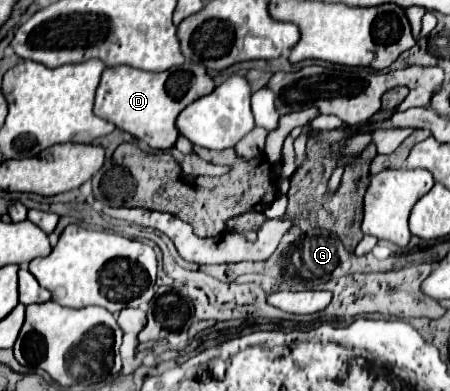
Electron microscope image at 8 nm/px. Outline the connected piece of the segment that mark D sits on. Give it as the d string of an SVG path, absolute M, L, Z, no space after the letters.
M185 62L177 68L159 74L135 70L131 66L105 68L95 96L95 114L105 120L111 120L117 128L147 142L153 150L167 150L173 148L179 136L177 116L191 102L211 94L213 90L215 82L207 74L207 70L193 62Z

